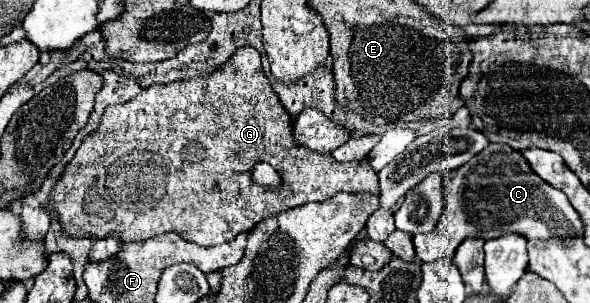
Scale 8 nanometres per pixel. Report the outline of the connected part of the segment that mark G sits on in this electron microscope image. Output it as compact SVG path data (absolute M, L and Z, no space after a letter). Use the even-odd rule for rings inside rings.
M242 47L210 75L168 85L150 85L132 101L106 107L96 135L88 135L80 145L56 189L50 193L50 203L66 235L100 239L110 233L122 233L126 241L146 241L162 233L178 233L184 241L212 247L232 241L238 233L250 231L262 219L274 217L290 207L326 201L340 191L380 193L378 173L370 167L368 159L338 163L330 153L316 153L298 145L292 133L292 117L264 75L260 53L254 47ZM260 161L278 171L282 177L278 187L258 185L252 179L252 169Z

